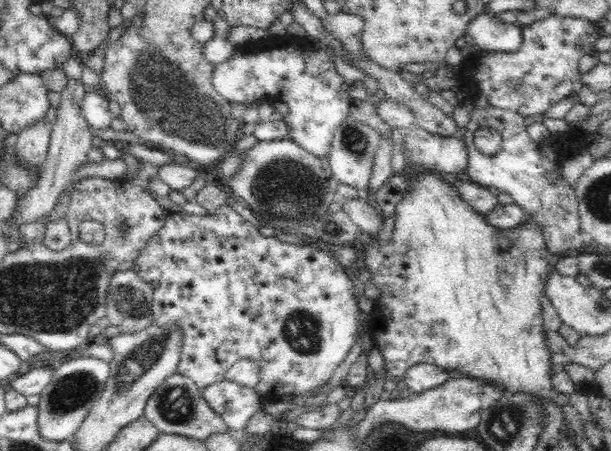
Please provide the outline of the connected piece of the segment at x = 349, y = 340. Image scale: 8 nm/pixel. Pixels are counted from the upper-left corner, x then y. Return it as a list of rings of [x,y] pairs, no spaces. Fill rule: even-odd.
[[[222,205],[216,210],[215,214],[196,215],[169,213],[164,226],[154,234],[146,246],[143,248],[138,258],[135,260],[135,266],[138,276],[146,283],[151,284],[153,288],[153,304],[151,307],[152,316],[155,324],[159,327],[166,328],[170,325],[176,325],[182,331],[182,346],[180,346],[180,358],[176,364],[176,370],[192,379],[195,386],[199,389],[214,384],[225,379],[227,370],[240,359],[252,359],[259,365],[259,376],[261,382],[256,386],[259,394],[262,394],[264,402],[280,401],[286,394],[296,394],[296,396],[310,396],[312,390],[324,386],[329,378],[346,356],[352,346],[360,342],[362,330],[366,330],[360,323],[359,315],[362,313],[355,296],[355,285],[345,268],[330,254],[306,240],[303,244],[293,244],[278,238],[262,236],[257,228],[250,222],[244,220],[240,214],[236,214],[232,208]]]

